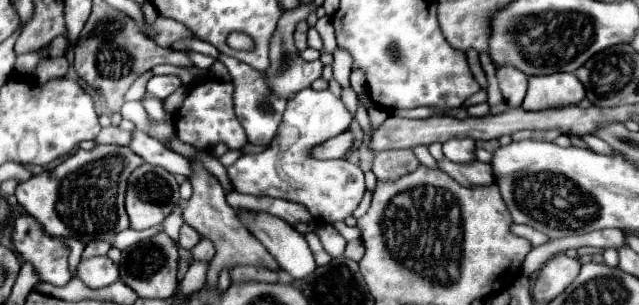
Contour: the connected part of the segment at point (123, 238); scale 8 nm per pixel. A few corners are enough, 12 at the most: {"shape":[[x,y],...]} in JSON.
{"shape":[[162,225],[134,231],[124,229],[112,237],[112,245],[124,249],[142,241],[144,237],[154,235],[162,229]]}

